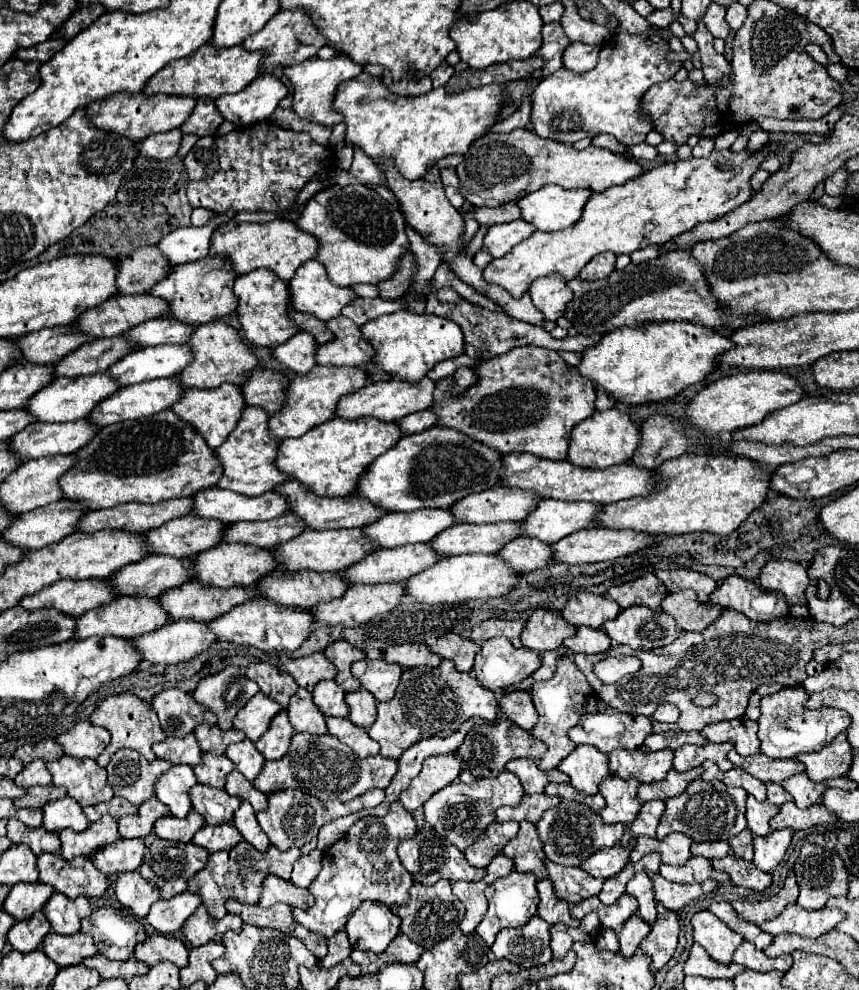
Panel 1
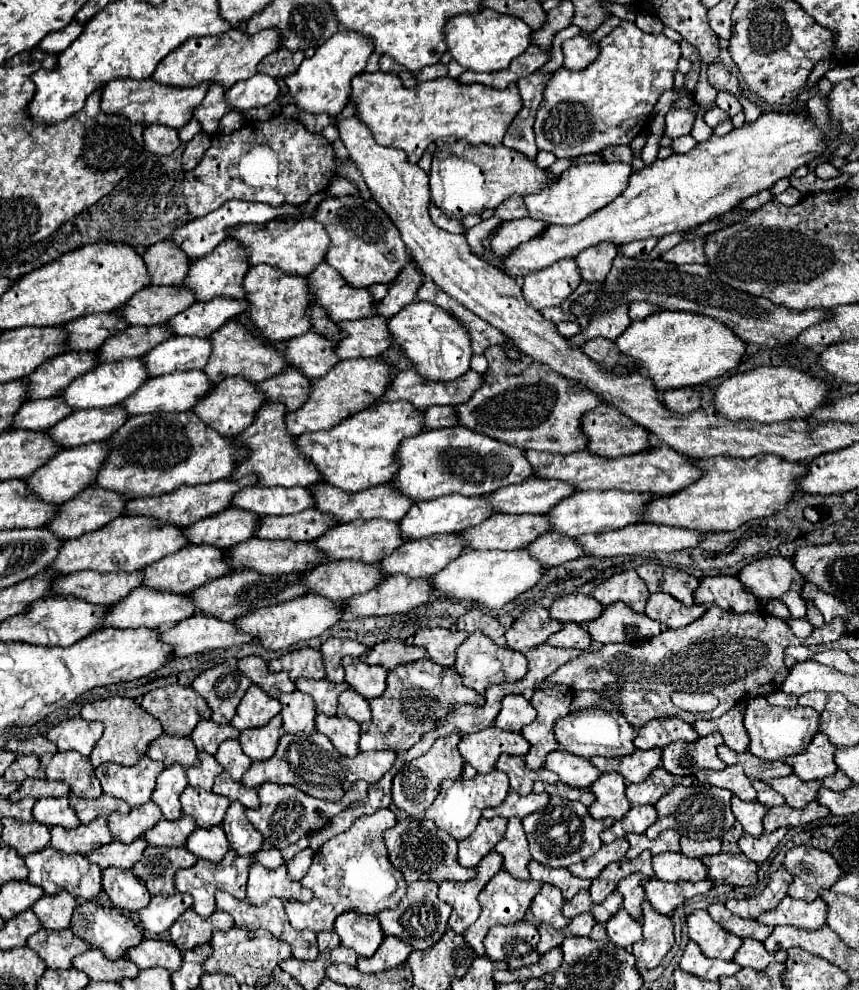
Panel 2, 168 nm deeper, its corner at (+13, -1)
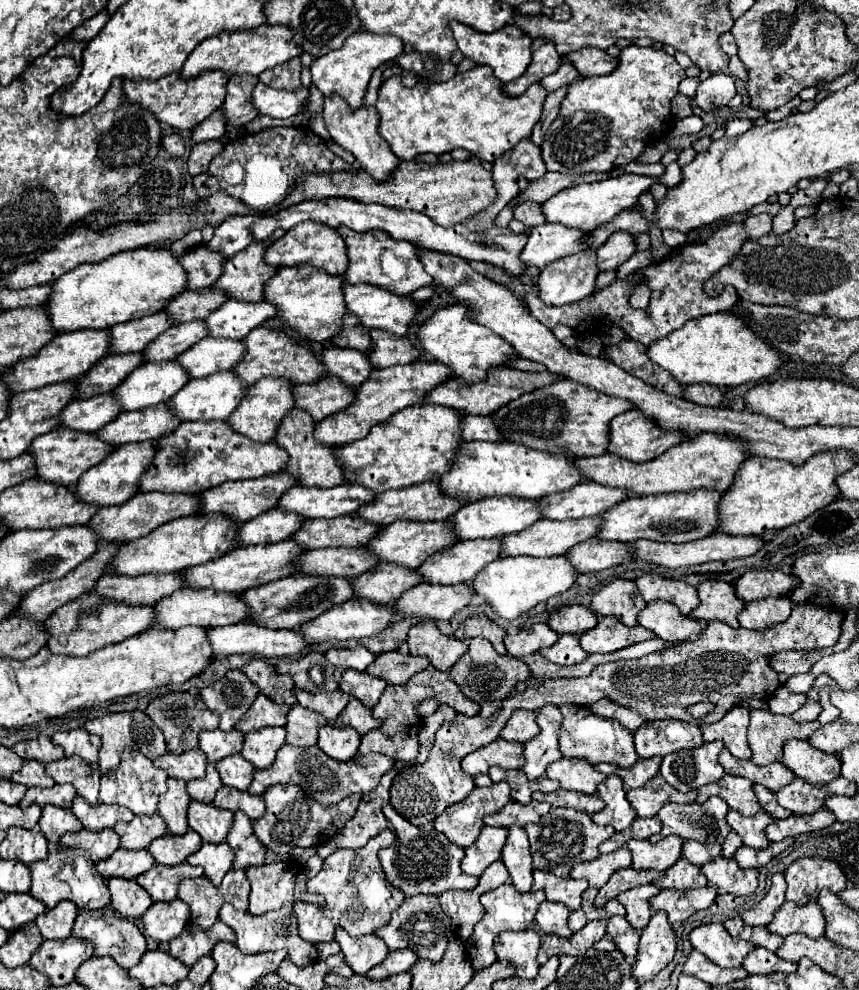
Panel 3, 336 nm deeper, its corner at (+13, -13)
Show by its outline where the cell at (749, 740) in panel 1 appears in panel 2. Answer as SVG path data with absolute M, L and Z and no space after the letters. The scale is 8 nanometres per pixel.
M736 704L736 708L730 708L726 714L722 714L718 720L700 720L694 724L694 730L698 736L706 736L710 732L720 732L724 738L724 744L734 752L746 752L750 738L742 724L744 718L744 706Z

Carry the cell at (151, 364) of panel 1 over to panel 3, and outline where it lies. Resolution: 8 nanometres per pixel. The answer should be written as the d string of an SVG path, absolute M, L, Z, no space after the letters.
M202 338L198 344L182 352L176 362L188 372L190 378L204 378L222 370L230 370L244 356L244 344L240 340L212 340Z

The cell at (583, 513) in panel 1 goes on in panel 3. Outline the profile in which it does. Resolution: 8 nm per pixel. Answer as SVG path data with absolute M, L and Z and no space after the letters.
M676 492L672 496L630 496L606 512L602 512L602 524L596 532L600 540L656 540L656 542L688 542L710 536L716 528L716 504L720 492Z

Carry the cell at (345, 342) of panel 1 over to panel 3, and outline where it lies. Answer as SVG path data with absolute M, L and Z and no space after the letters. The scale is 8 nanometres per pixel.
M370 330L372 350L368 352L368 360L374 368L388 368L394 364L410 364L420 354L414 346L400 336L394 336L384 330Z

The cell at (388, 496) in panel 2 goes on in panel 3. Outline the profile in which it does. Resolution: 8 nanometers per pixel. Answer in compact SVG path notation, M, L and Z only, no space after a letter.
M424 482L418 486L408 486L402 490L392 490L392 492L382 492L380 496L374 496L372 502L360 506L356 510L356 516L378 526L388 526L396 520L412 520L412 522L434 522L434 520L444 520L448 512L456 512L460 504L456 500L444 500L440 492L436 492L436 482Z

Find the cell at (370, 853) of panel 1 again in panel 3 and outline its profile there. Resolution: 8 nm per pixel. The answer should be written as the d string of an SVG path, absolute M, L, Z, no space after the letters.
M386 828L378 836L370 838L366 846L356 850L340 848L324 860L322 870L308 880L306 890L322 894L326 898L326 906L310 906L304 902L294 904L294 912L298 918L298 932L304 940L312 944L334 940L334 932L338 926L348 930L350 936L364 936L388 924L392 910L396 910L404 902L404 894L400 888L392 886L386 880L386 874L378 860L378 850L392 846L394 840L396 840L394 832Z

